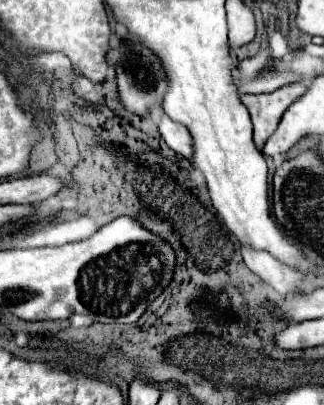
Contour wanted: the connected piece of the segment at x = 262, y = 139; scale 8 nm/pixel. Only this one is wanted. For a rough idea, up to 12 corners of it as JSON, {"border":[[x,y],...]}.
{"border":[[306,85],[240,97],[254,125],[254,143],[264,149],[284,111]]}

